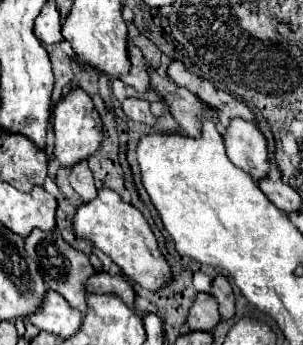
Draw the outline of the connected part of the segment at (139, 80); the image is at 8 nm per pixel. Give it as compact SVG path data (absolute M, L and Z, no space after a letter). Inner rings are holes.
M130 42L128 44L128 58L130 58L130 72L120 76L120 80L126 86L132 86L136 92L146 92L148 90L148 72L146 72L146 62L142 58L142 52Z

